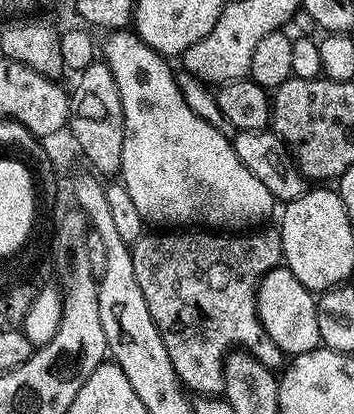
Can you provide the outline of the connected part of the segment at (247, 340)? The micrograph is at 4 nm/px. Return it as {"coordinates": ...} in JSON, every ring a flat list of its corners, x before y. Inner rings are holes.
{"coordinates":[[202,228,154,232,158,234,143,232,130,246,132,268,136,271,140,292,144,292,144,304,148,304,148,312,152,312,152,320,162,334,164,348,168,348,172,368,187,391,196,390,200,396,221,395,226,388,226,356,235,348,247,350,265,366,278,368,283,365,282,349,274,343,272,336,268,336,258,315,260,284,264,276,283,261,281,233,277,229,266,229,258,228,250,233,207,232]]}

